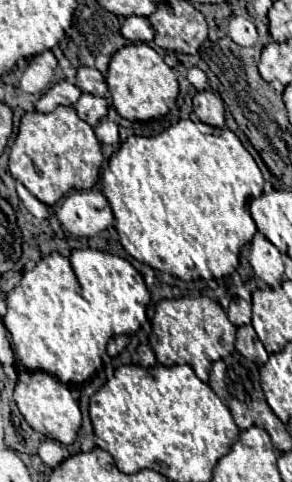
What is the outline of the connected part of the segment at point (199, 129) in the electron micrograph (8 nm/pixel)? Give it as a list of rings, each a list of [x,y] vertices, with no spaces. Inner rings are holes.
[[[180,120],[176,126],[170,126],[168,130],[164,130],[158,136],[150,136],[150,138],[130,136],[120,146],[120,150],[110,158],[108,168],[110,168],[110,172],[104,172],[104,176],[102,176],[102,192],[104,192],[104,196],[108,198],[108,202],[112,206],[119,241],[122,242],[124,250],[132,258],[136,258],[142,264],[152,266],[154,270],[174,274],[174,276],[178,276],[182,280],[198,280],[198,278],[210,280],[212,276],[214,278],[224,278],[224,276],[232,276],[238,270],[238,266],[240,266],[240,250],[256,234],[256,224],[254,224],[254,220],[248,214],[248,204],[250,204],[250,200],[254,196],[262,194],[264,178],[262,178],[262,172],[260,172],[258,164],[250,156],[250,152],[242,146],[240,138],[232,130],[228,130],[228,128],[214,128],[214,126],[196,122],[196,120]]]

